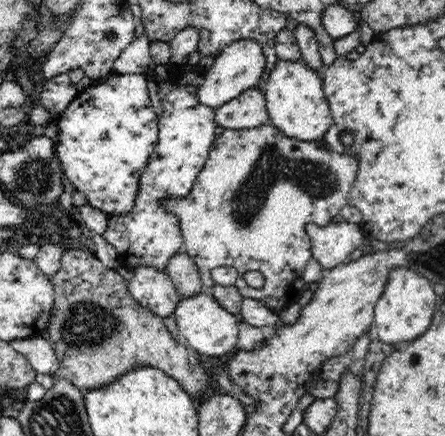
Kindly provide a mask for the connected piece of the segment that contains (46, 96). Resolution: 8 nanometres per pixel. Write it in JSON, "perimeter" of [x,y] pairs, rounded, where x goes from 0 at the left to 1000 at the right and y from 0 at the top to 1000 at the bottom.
{"perimeter":[[[144,167],[124,174],[115,186],[99,188],[92,213],[81,218],[88,220],[88,232],[101,250],[128,268],[146,257],[175,209],[173,195],[164,193],[155,174]]]}

